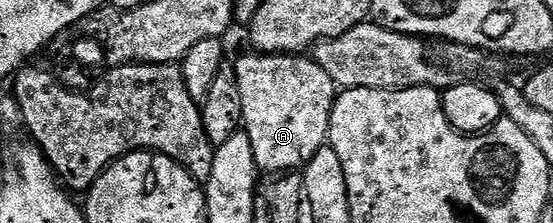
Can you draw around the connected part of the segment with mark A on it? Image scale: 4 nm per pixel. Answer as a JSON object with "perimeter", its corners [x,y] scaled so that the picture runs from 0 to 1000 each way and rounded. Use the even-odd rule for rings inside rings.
{"perimeter":[[[448,229],[443,256],[425,260],[430,413],[438,426],[438,592],[459,659],[459,731],[477,785],[512,785],[548,762],[577,668],[593,650],[597,516],[611,430],[611,386],[570,265],[557,247],[517,238],[467,238]]]}

